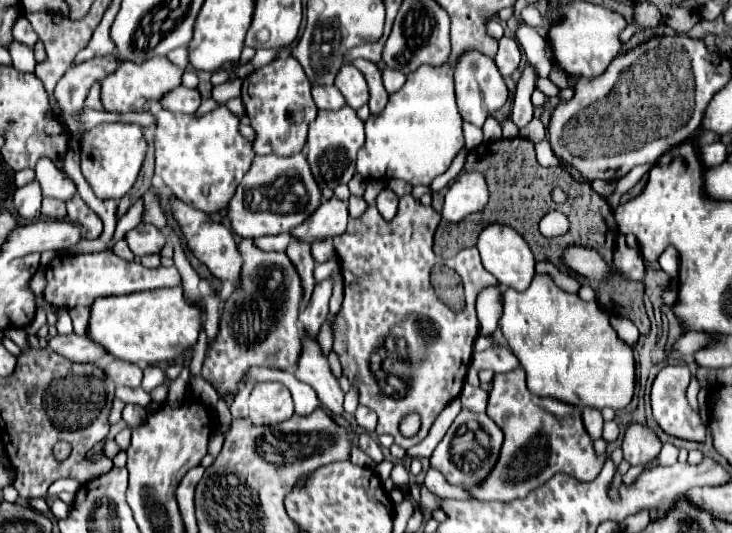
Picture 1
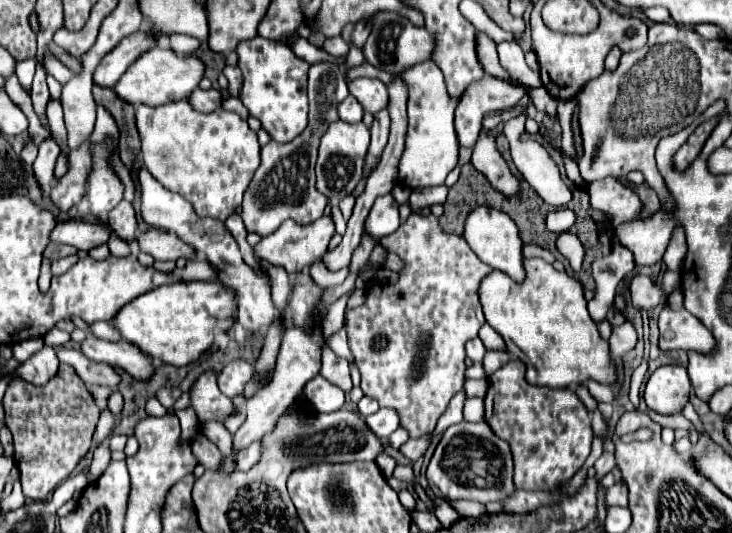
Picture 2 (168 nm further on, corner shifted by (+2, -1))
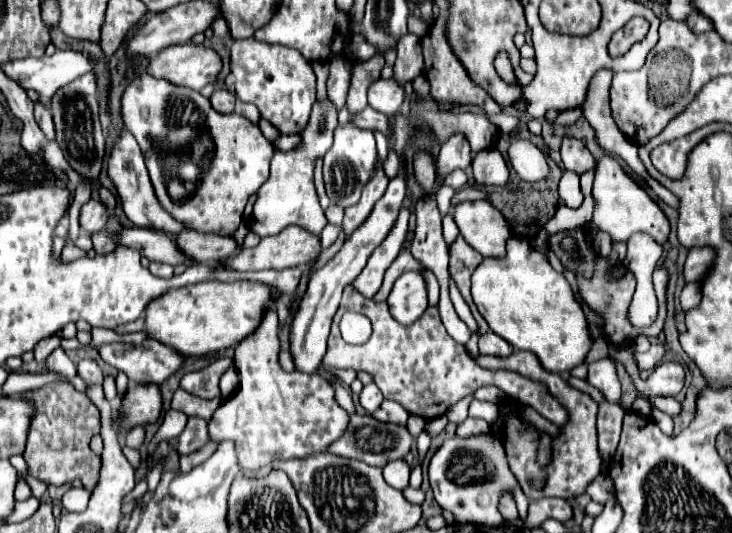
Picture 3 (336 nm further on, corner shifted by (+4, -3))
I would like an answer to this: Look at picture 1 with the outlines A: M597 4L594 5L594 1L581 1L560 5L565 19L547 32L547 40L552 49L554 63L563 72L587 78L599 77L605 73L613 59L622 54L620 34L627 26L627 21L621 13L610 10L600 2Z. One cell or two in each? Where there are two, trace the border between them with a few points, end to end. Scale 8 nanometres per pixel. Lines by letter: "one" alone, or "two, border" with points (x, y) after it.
A: one

